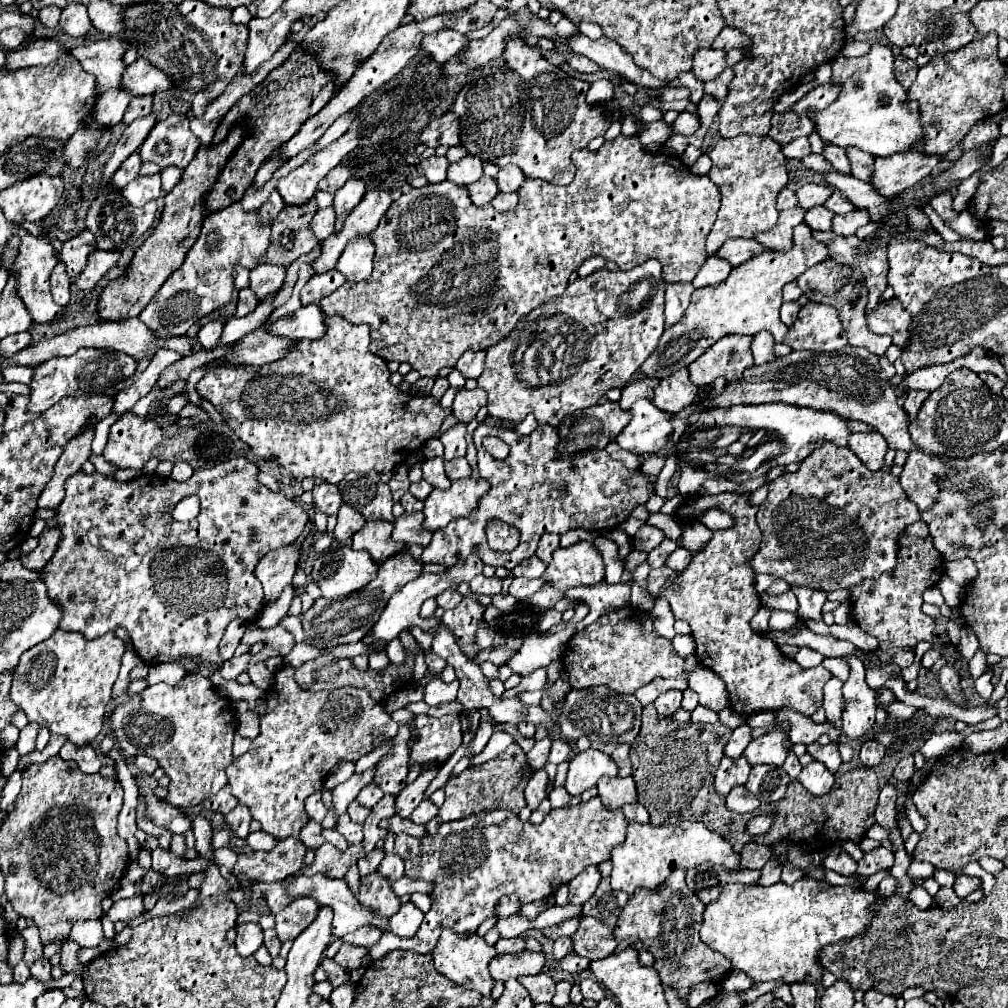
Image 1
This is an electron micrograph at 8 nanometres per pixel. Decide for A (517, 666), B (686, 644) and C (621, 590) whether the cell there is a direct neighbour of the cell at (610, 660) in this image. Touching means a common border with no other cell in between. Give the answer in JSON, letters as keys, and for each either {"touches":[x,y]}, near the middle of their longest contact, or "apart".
{"A":{"touches":[566,645]},"B":{"touches":[674,651]},"C":{"touches":[599,616]}}

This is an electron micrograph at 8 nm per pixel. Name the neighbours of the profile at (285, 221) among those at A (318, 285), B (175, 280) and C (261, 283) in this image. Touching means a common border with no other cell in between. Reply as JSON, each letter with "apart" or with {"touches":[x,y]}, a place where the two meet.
{"A":"apart","B":{"touches":[270,241]},"C":{"touches":[274,264]}}

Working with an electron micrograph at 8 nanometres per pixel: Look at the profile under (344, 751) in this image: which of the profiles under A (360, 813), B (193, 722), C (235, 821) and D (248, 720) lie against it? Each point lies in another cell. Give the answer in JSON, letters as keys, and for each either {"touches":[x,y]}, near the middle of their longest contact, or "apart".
{"A":"apart","B":{"touches":[226,773]},"C":{"touches":[248,808]},"D":{"touches":[258,728]}}

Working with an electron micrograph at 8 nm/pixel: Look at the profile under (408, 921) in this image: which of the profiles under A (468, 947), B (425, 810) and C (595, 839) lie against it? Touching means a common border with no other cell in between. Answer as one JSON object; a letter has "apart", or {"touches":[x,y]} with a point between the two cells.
{"A":"apart","B":"apart","C":{"touches":[419,926]}}

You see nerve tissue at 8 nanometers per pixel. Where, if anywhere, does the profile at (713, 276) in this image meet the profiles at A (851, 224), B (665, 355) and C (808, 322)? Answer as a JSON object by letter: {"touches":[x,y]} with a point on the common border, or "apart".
{"A":"apart","B":{"touches":[718,283]},"C":"apart"}

